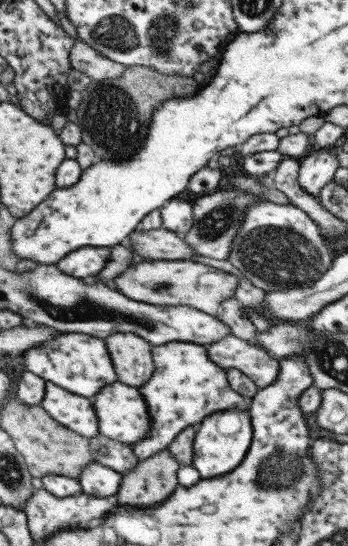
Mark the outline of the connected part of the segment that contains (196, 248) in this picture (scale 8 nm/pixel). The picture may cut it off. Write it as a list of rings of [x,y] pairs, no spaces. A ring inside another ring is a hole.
[[[219,188],[216,192],[200,196],[194,201],[193,208],[193,228],[188,232],[180,234],[185,239],[186,245],[190,246],[193,253],[210,257],[210,259],[226,259],[232,247],[233,237],[237,235],[242,216],[245,209],[257,201],[264,200],[264,197],[246,193],[241,189]]]

